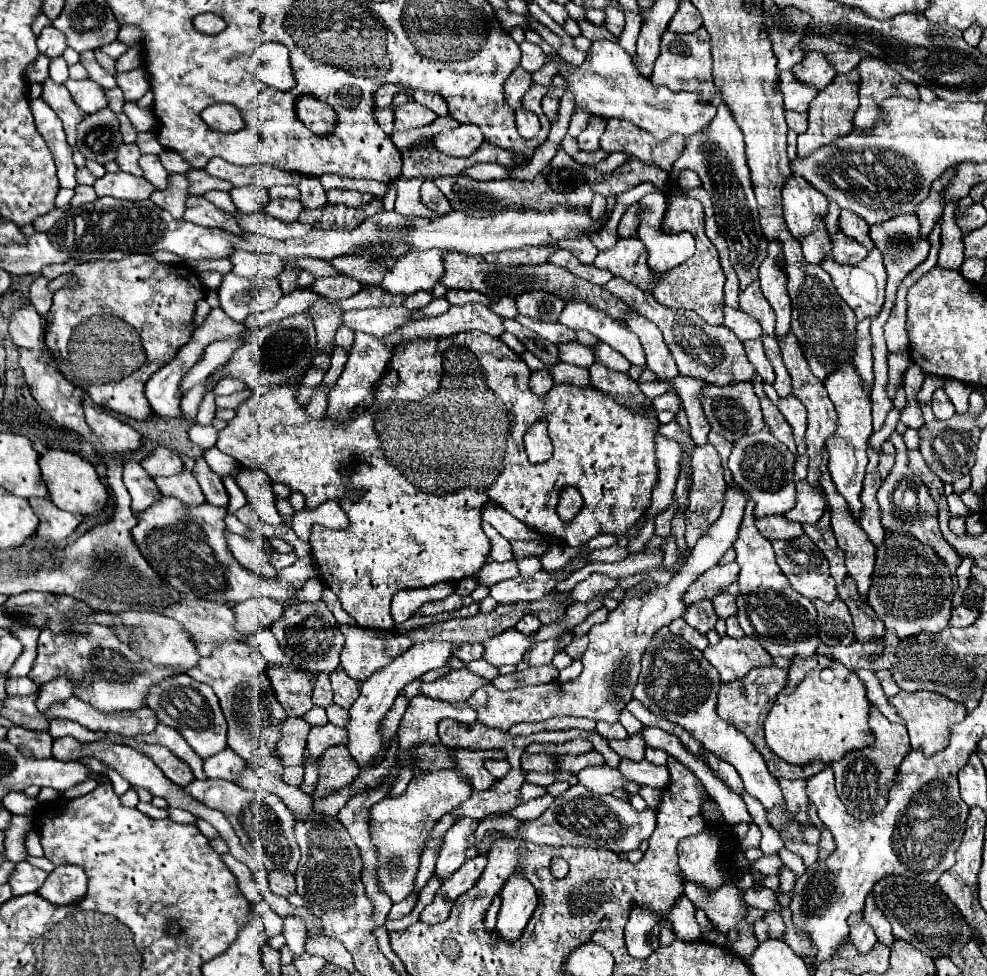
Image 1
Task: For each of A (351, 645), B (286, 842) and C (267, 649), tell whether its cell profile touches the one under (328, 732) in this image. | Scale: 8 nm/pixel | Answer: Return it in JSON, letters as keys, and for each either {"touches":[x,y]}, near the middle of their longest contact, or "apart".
{"A":"apart","B":"apart","C":"apart"}

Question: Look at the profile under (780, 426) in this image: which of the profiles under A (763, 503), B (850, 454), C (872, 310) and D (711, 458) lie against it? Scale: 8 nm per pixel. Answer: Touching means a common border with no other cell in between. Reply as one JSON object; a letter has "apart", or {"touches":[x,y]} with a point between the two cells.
{"A":{"touches":[779,440]},"B":"apart","C":"apart","D":"apart"}

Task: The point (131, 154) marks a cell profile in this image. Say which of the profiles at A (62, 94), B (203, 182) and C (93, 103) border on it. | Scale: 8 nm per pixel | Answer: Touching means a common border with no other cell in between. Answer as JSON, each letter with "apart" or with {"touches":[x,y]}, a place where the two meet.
{"A":"apart","B":"apart","C":"apart"}

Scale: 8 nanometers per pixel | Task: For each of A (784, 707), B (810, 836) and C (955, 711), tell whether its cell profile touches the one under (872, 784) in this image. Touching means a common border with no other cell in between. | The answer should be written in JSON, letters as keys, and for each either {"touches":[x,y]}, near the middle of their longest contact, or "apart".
{"A":{"touches":[864,748]},"B":"apart","C":{"touches":[908,736]}}

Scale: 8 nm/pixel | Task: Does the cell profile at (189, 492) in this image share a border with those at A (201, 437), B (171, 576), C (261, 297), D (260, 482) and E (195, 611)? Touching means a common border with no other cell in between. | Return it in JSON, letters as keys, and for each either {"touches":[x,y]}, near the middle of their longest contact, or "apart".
{"A":"apart","B":{"touches":[182,501]},"C":"apart","D":"apart","E":"apart"}

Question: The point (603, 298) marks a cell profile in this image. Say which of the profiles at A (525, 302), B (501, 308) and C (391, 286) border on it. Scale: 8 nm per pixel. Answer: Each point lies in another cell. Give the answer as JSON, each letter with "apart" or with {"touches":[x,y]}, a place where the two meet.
{"A":{"touches":[543,290]},"B":{"touches":[502,296]},"C":{"touches":[443,267]}}

